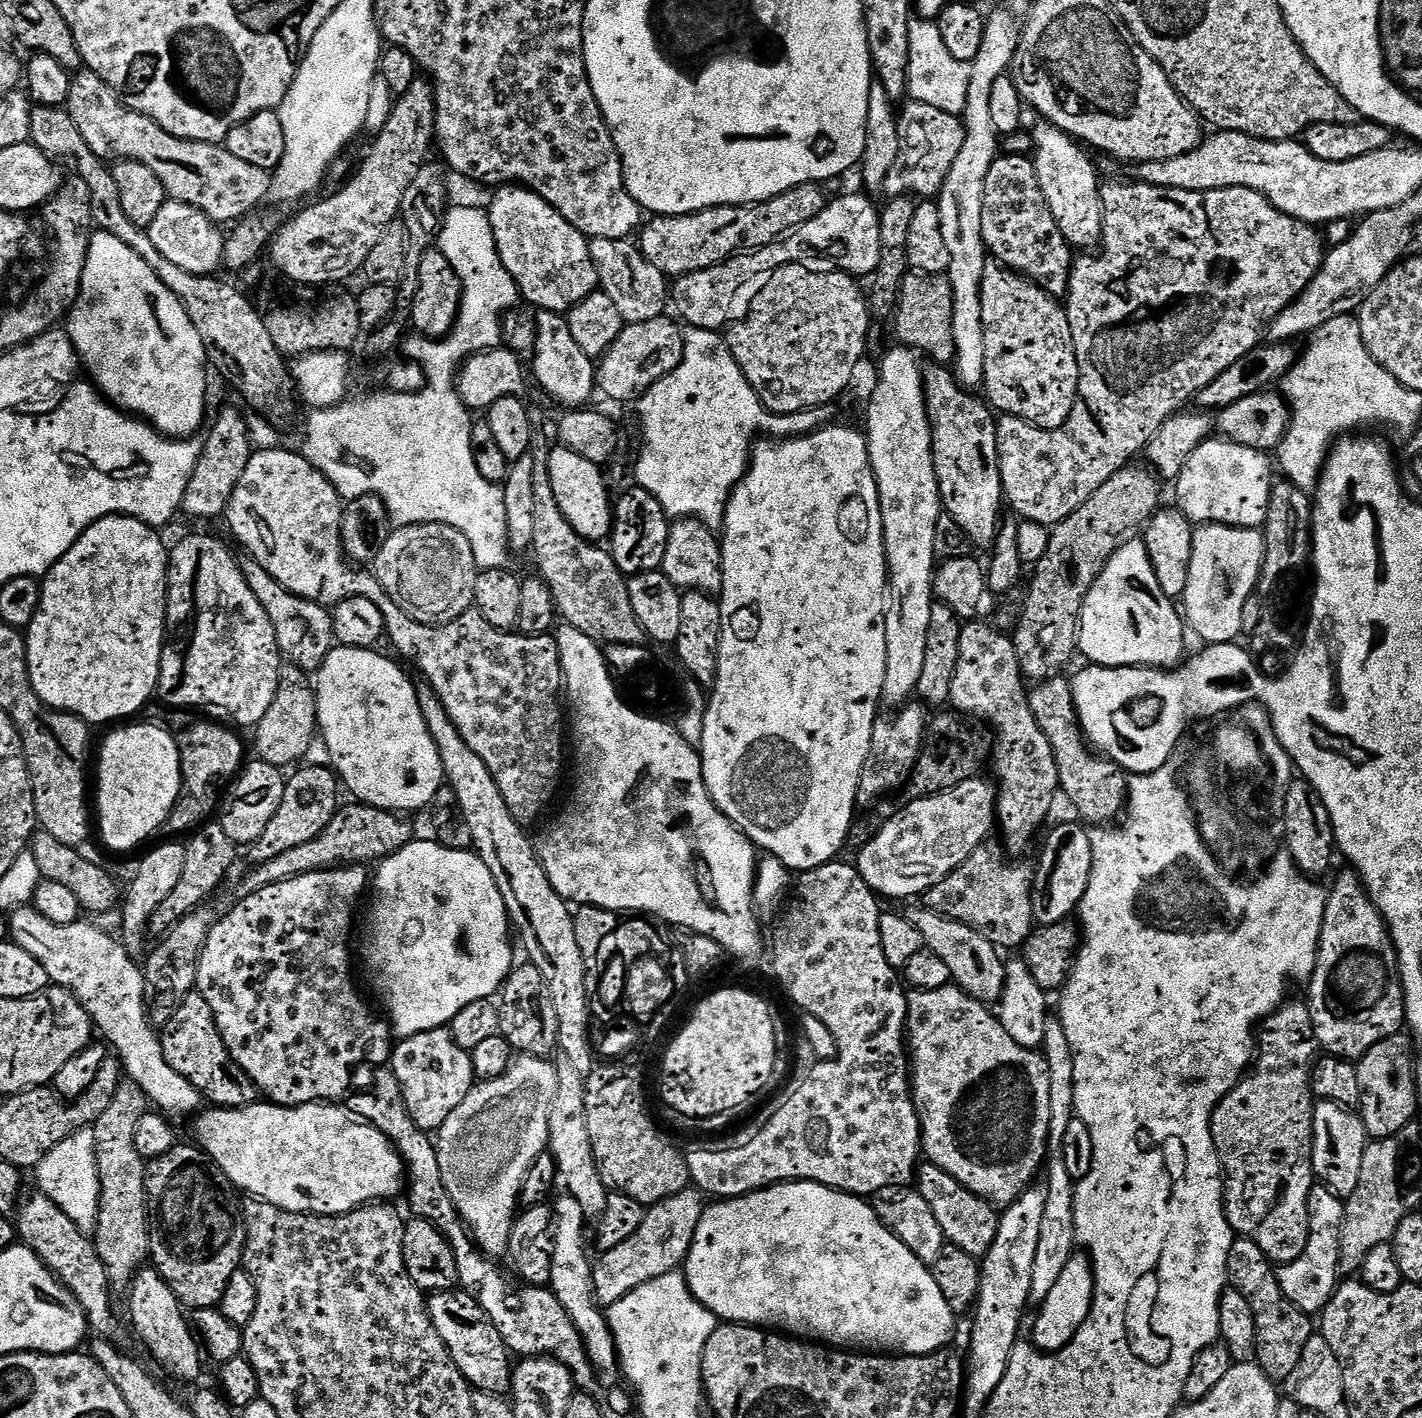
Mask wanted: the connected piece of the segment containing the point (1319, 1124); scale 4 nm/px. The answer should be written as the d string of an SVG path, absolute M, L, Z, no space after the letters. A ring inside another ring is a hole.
M1320 1100L1314 1110L1314 1138L1312 1139L1312 1171L1315 1179L1341 1198L1354 1194L1358 1177L1362 1174L1362 1157L1370 1143L1364 1122L1351 1108L1344 1108L1333 1100Z

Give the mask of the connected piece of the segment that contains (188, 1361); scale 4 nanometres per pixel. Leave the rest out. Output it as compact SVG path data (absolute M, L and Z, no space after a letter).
M145 1266L136 1273L136 1278L132 1282L130 1289L132 1298L130 1304L132 1306L132 1320L136 1323L139 1334L144 1338L145 1344L152 1351L152 1356L169 1372L172 1376L177 1376L180 1380L196 1380L200 1376L200 1352L202 1356L202 1348L198 1343L197 1337L194 1335L193 1325L184 1315L186 1309L180 1300L174 1294L174 1290L170 1290L170 1286L160 1277L160 1273L155 1267Z

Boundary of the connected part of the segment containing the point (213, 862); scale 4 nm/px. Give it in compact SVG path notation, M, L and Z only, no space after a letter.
M205 823L191 833L190 839L192 841L187 841L186 844L186 866L182 870L182 878L178 886L174 886L174 894L170 894L170 898L166 898L166 902L162 902L158 910L154 910L148 923L148 932L156 935L156 938L167 936L169 930L178 922L182 922L182 918L186 918L186 914L201 907L213 895L211 892L220 883L225 883L228 871L232 869L233 864L237 863L238 846L232 841L230 834L226 834L226 830L220 823Z

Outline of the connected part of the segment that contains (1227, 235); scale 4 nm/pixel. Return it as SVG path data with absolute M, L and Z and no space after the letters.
M1108 184L1100 189L1100 198L1104 201L1104 238L1102 248L1105 248L1104 257L1092 256L1096 254L1080 254L1075 257L1072 266L1072 277L1068 283L1066 297L1066 311L1072 341L1076 347L1076 357L1080 363L1080 394L1078 403L1073 406L1068 421L1061 428L1036 428L1032 424L1025 424L1017 416L1001 415L996 422L996 437L998 438L998 454L1000 455L1000 473L1004 483L1004 495L1007 503L1017 504L1015 515L1024 520L1033 520L1045 526L1055 526L1102 482L1106 482L1119 468L1129 467L1131 456L1136 456L1147 449L1150 438L1160 429L1170 417L1176 415L1185 407L1187 400L1191 401L1222 370L1234 366L1238 358L1247 352L1253 352L1261 347L1266 336L1266 329L1296 298L1303 294L1311 280L1319 273L1326 255L1326 244L1313 225L1305 220L1295 220L1287 216L1282 210L1275 208L1263 194L1249 188L1215 188L1209 192L1186 190L1182 188L1167 188L1158 184Z

